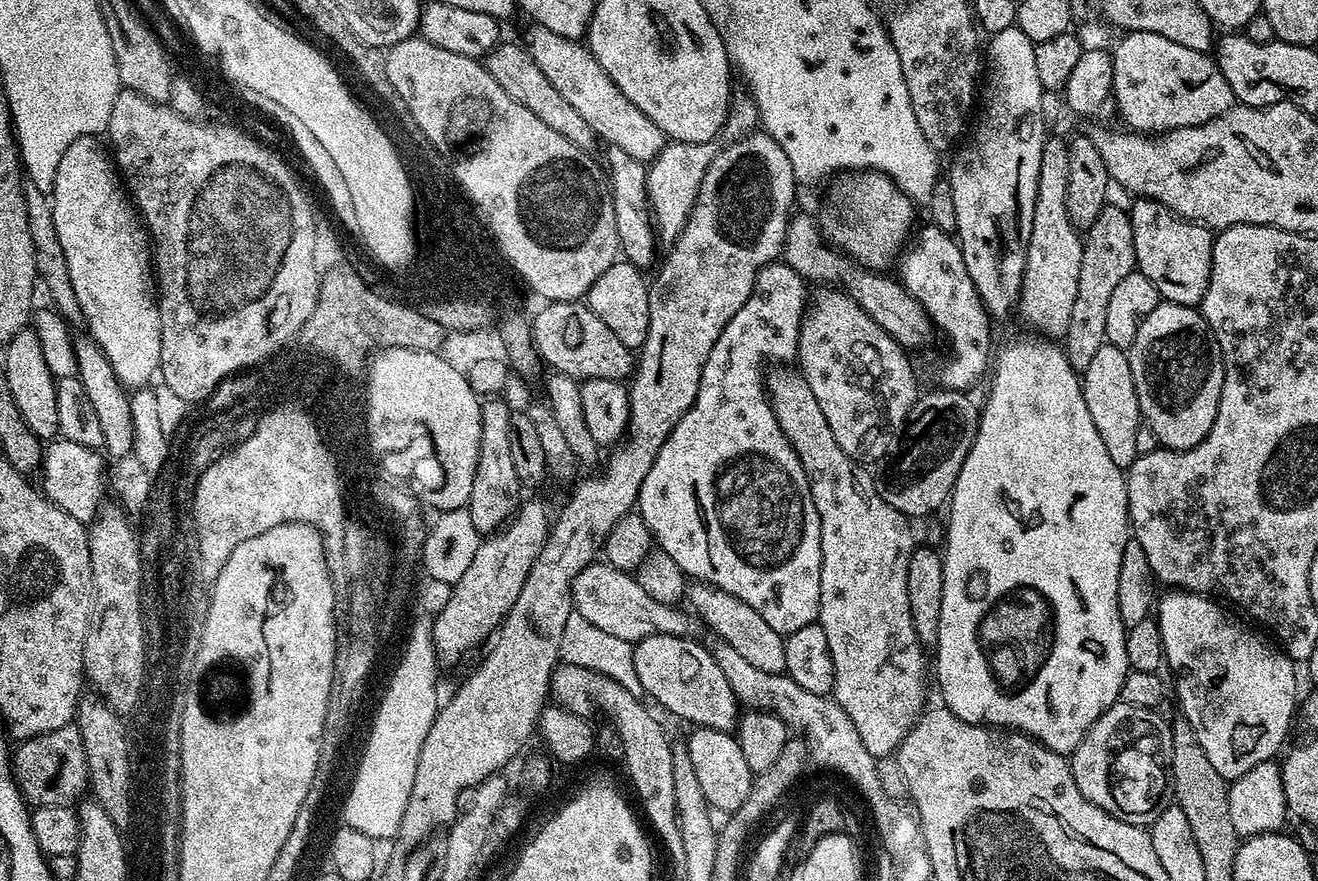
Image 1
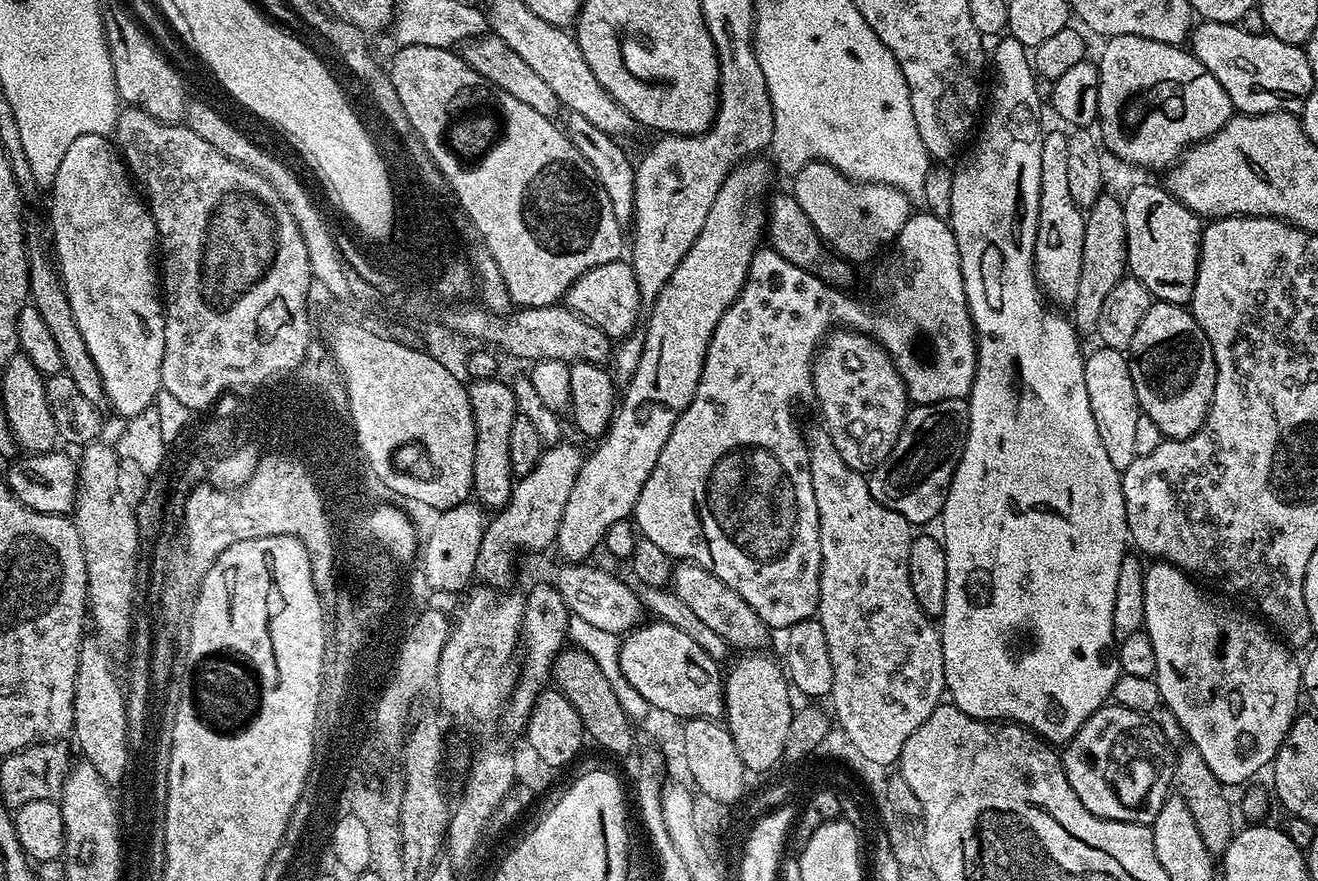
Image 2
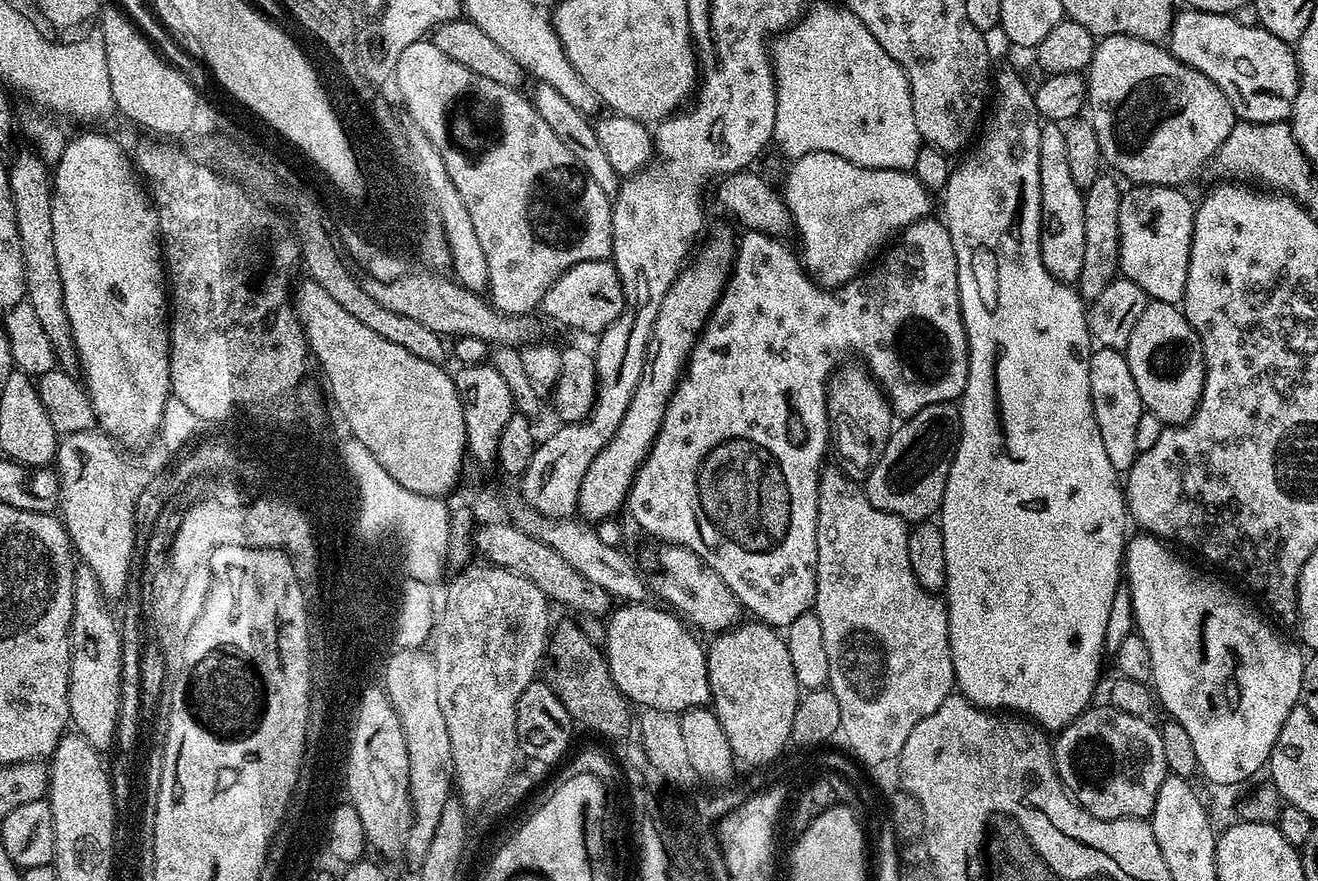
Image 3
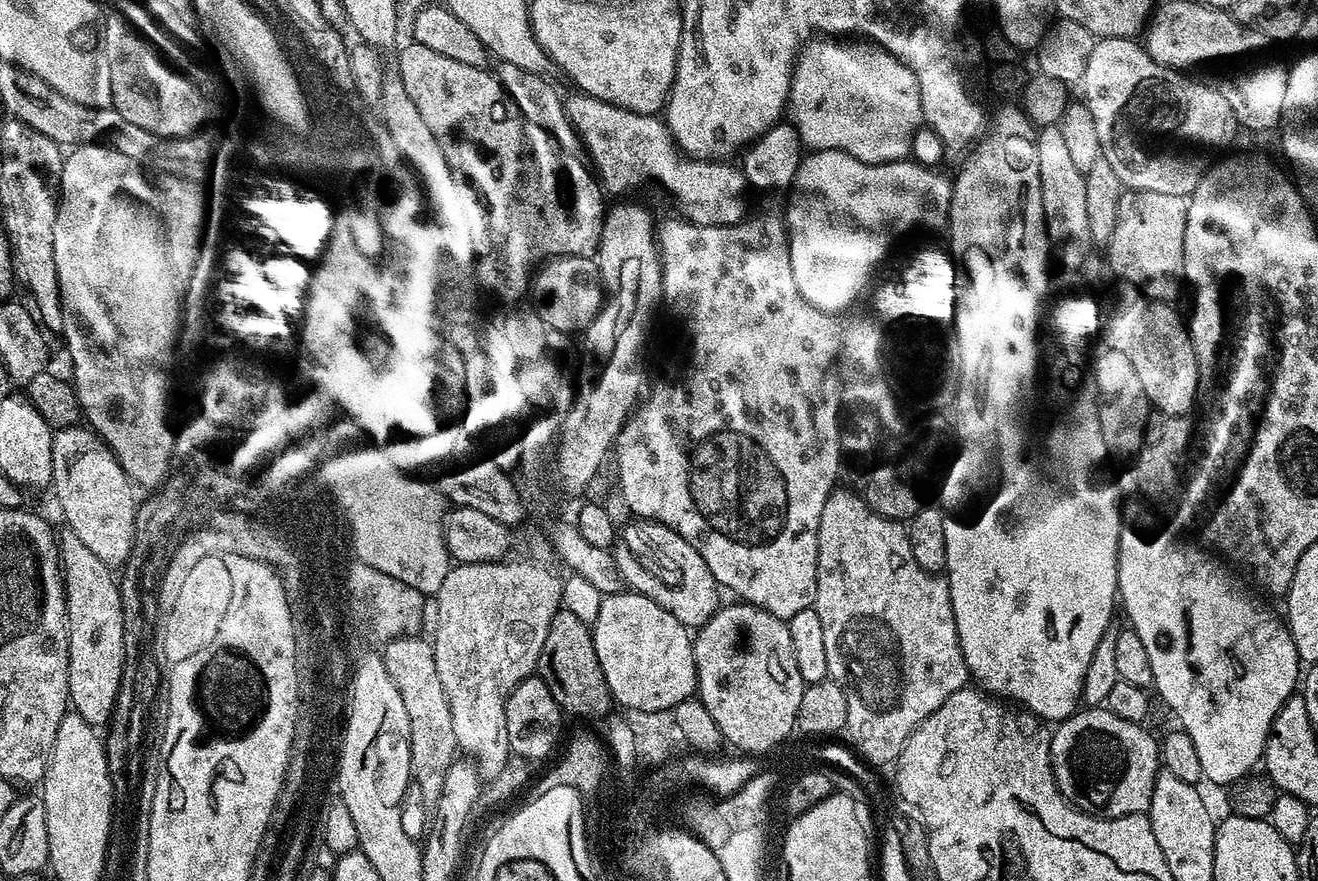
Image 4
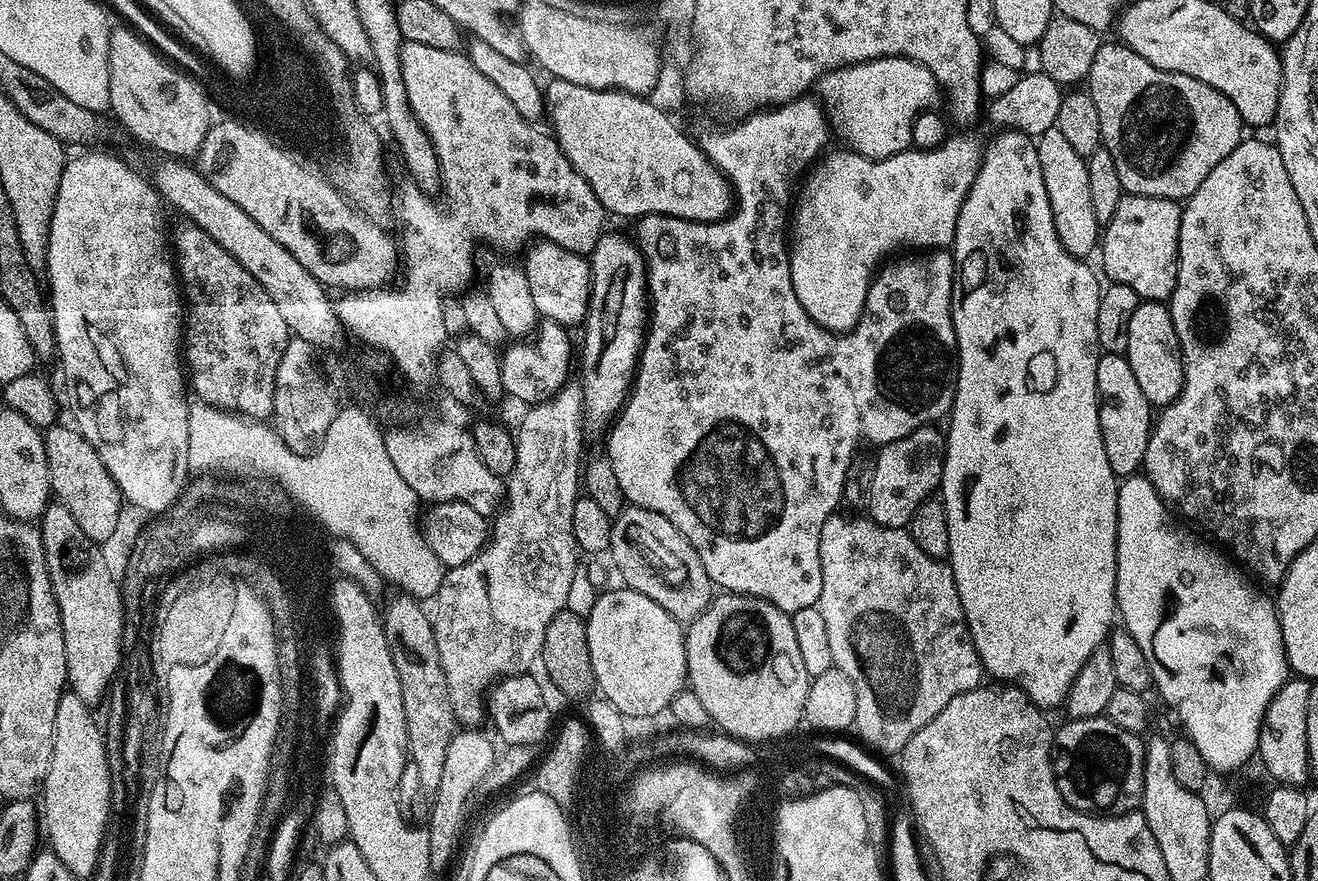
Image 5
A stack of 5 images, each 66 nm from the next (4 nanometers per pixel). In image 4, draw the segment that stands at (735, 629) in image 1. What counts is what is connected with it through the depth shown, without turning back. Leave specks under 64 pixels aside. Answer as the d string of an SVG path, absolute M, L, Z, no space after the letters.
M636 518L632 521L633 524L622 532L624 544L617 543L614 548L621 579L631 591L641 592L674 614L684 628L703 628L705 622L722 607L722 589L714 574L710 574L710 566L706 566L706 562L702 562L702 554L698 554L682 534L670 530L670 526L659 524L657 520Z

